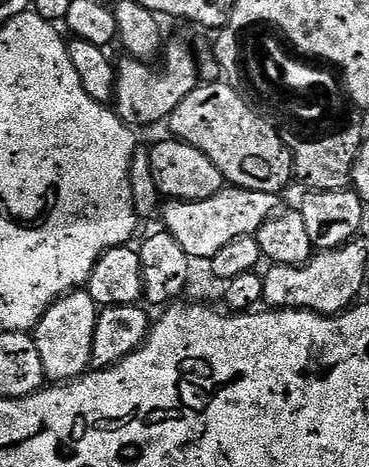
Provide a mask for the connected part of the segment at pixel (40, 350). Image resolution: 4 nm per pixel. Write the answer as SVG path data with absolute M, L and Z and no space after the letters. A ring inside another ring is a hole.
M86 290L69 292L49 306L49 310L33 330L37 342L37 354L41 354L41 366L48 381L77 380L92 367L91 355L100 311L99 305L93 302L93 298Z

